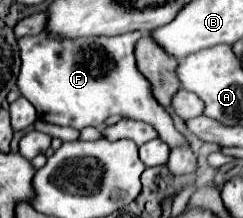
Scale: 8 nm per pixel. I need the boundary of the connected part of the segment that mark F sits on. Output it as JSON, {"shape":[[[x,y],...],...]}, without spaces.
{"shape":[[[52,32],[24,36],[18,40],[22,60],[18,88],[44,122],[82,130],[86,126],[98,128],[110,116],[122,116],[152,124],[170,148],[174,144],[184,144],[182,134],[174,128],[170,112],[156,102],[150,82],[136,66],[134,46],[140,36],[142,32],[72,40],[54,36]]]}

